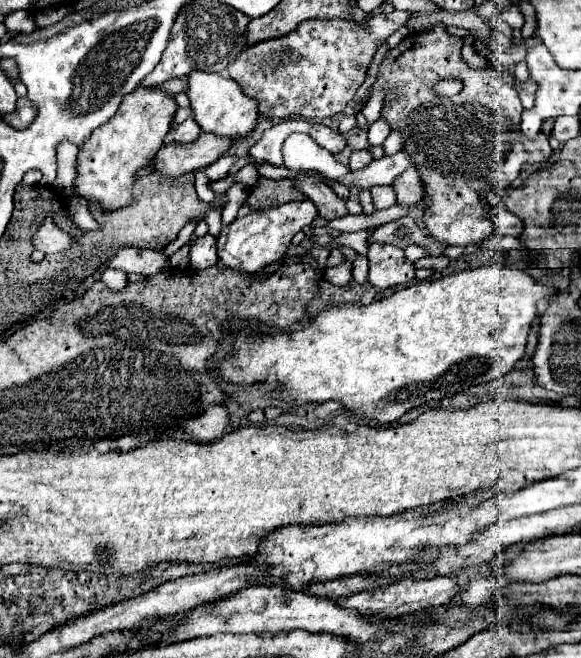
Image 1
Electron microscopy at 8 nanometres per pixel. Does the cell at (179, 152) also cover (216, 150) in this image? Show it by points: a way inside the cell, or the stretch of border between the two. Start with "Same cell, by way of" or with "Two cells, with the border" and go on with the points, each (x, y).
Same cell, by way of (198, 151)

